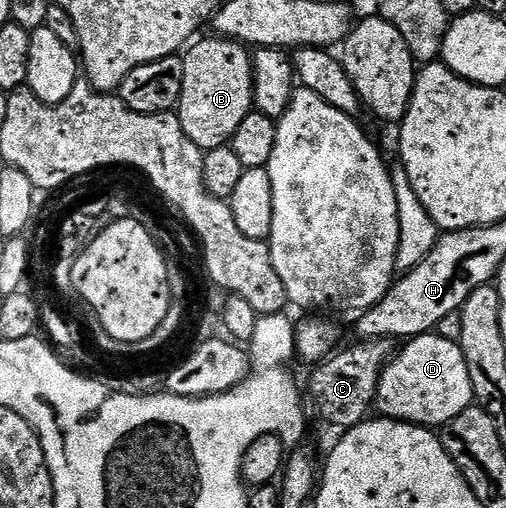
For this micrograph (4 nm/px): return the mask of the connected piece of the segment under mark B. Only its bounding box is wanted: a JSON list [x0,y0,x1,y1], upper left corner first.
[178,38,254,153]

